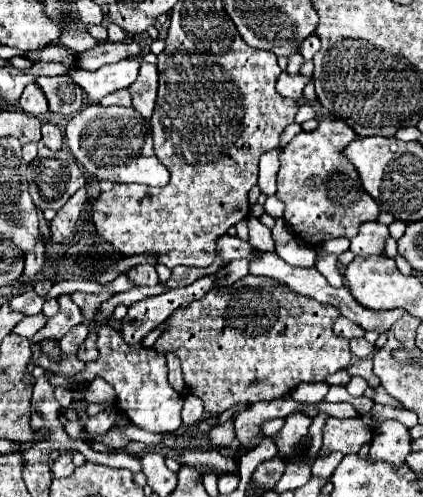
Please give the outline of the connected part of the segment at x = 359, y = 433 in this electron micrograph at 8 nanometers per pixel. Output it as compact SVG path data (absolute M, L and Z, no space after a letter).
M328 417L322 427L322 447L318 455L340 451L340 453L358 453L362 445L372 443L372 429L362 421L362 417L336 419Z

